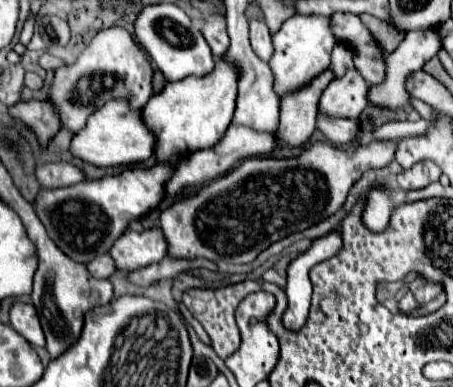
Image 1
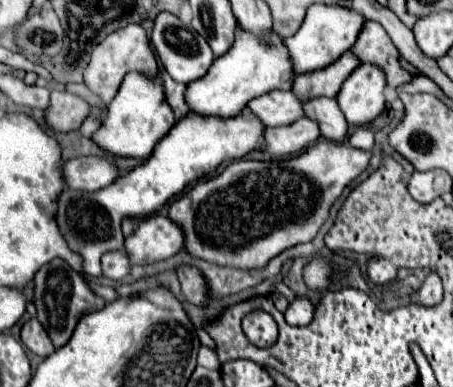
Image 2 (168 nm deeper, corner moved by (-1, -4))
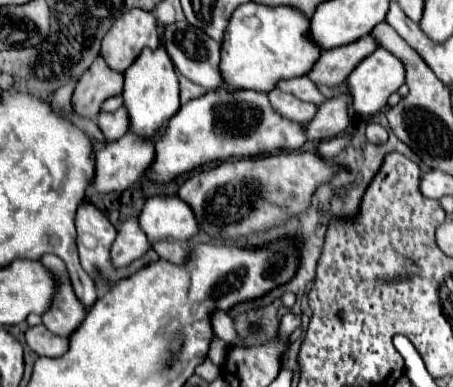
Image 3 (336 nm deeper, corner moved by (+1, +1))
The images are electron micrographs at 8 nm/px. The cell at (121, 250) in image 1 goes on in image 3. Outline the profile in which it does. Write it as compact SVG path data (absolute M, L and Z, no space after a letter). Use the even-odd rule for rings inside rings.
M177 195L149 197L139 215L139 225L149 243L187 241L199 233L195 213Z

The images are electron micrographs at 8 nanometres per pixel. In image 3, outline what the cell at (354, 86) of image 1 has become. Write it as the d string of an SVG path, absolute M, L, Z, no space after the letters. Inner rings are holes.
M379 47L353 69L347 79L357 115L373 115L387 105L391 93L405 83L403 63Z

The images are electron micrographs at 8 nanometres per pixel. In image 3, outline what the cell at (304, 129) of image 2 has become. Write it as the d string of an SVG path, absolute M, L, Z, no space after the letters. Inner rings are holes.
M349 91L329 97L327 103L321 103L315 119L307 123L307 139L323 141L323 139L333 139L343 135L351 123L349 107L351 107Z

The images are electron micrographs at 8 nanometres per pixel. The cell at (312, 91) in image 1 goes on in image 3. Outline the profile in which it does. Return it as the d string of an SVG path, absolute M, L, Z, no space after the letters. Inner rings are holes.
M367 35L355 43L343 45L343 47L335 47L335 49L327 49L321 53L319 61L315 63L313 71L307 75L313 83L319 85L329 85L335 87L339 83L343 83L349 73L373 51L377 49L377 41Z

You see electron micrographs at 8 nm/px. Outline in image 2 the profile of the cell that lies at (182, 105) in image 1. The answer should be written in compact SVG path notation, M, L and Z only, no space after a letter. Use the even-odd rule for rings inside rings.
M237 28L235 42L227 54L213 60L209 72L201 80L193 80L187 84L185 102L189 112L197 116L219 116L233 118L237 116L251 98L267 94L275 88L291 90L293 84L293 66L289 62L289 54L283 46L283 40L271 32L271 44L265 46L257 40L257 36L249 34L243 28Z

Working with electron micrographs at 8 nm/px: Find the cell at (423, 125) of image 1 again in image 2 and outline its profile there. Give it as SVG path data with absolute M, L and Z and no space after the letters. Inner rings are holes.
M357 128L349 136L349 144L355 146L355 148L361 148L361 150L369 150L375 144L375 136L373 136L373 132L369 128Z

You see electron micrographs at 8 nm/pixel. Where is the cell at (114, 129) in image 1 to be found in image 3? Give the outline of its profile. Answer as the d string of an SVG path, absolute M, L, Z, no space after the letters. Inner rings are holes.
M163 47L143 49L135 63L125 71L123 99L131 115L131 129L141 137L155 135L163 127L163 123L179 111L179 79Z

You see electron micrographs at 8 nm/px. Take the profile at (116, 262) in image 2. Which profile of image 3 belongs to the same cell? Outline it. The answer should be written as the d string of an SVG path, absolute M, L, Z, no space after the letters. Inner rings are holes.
M127 217L117 233L117 239L111 247L111 261L115 267L127 267L141 255L149 251L147 235L141 231L137 217Z

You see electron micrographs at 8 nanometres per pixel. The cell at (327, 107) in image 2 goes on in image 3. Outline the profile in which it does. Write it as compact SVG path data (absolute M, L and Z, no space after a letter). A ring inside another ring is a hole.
M295 77L295 79L283 79L277 83L279 91L287 91L295 97L299 97L301 101L311 101L311 103L323 103L325 97L317 91L317 87L311 83L311 79L307 77Z

